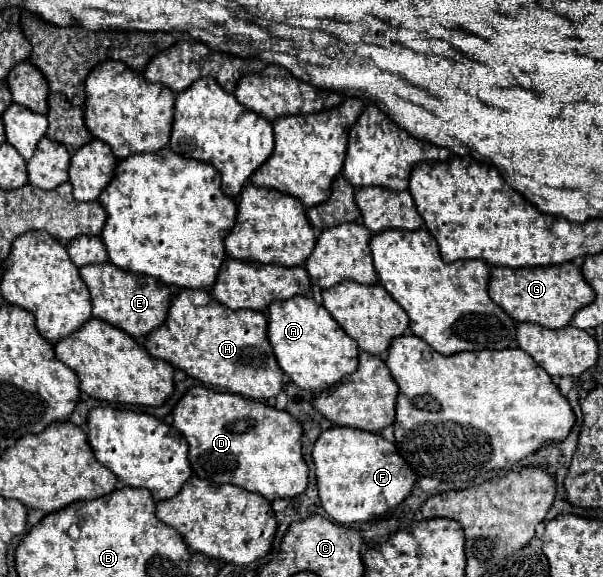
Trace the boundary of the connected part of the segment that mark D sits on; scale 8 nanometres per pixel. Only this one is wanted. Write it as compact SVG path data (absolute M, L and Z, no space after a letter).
M192 387L174 407L172 411L172 417L174 417L174 427L184 435L184 439L188 441L190 445L190 463L192 463L192 469L198 477L202 479L210 479L210 483L234 483L238 487L244 487L248 491L256 491L260 495L264 495L268 501L274 501L274 499L290 499L290 497L296 497L300 495L306 487L308 487L308 465L304 463L304 457L302 457L302 443L300 443L300 437L302 437L302 425L288 413L288 411L280 411L280 409L274 409L266 403L260 403L260 401L252 401L252 399L244 399L242 395L234 395L234 393L228 393L228 391L212 391L208 387Z

